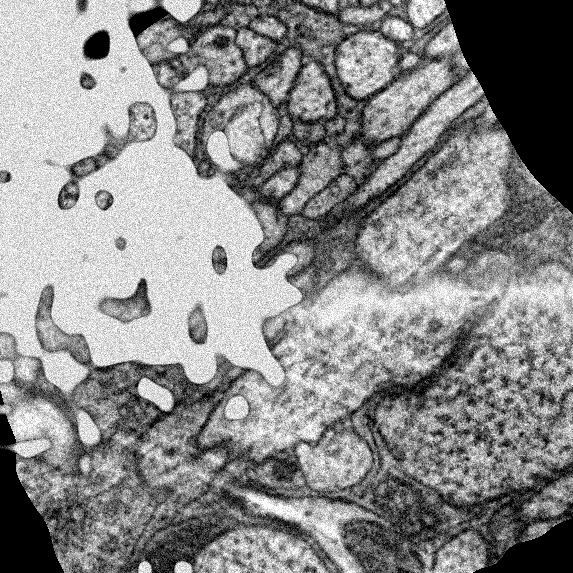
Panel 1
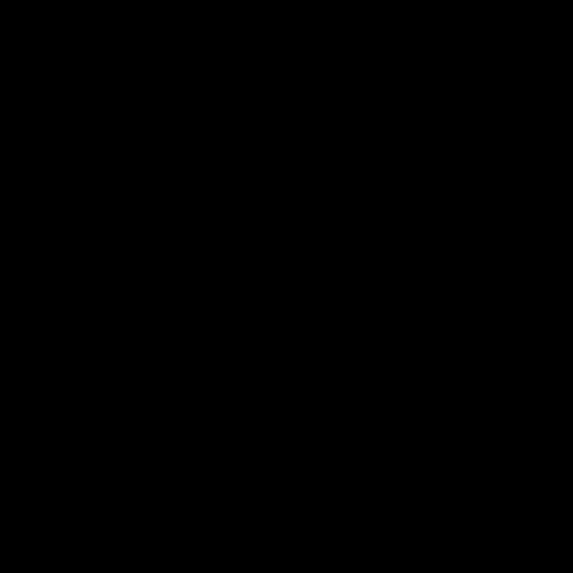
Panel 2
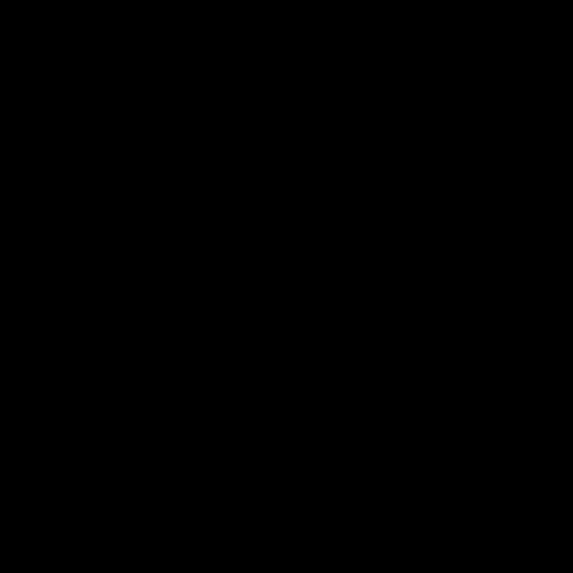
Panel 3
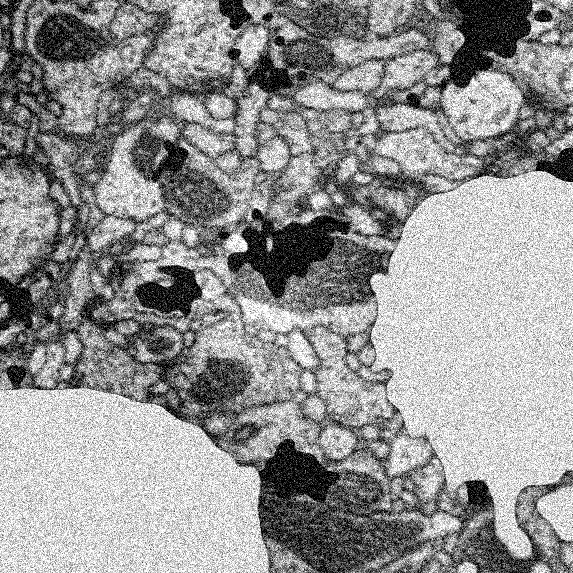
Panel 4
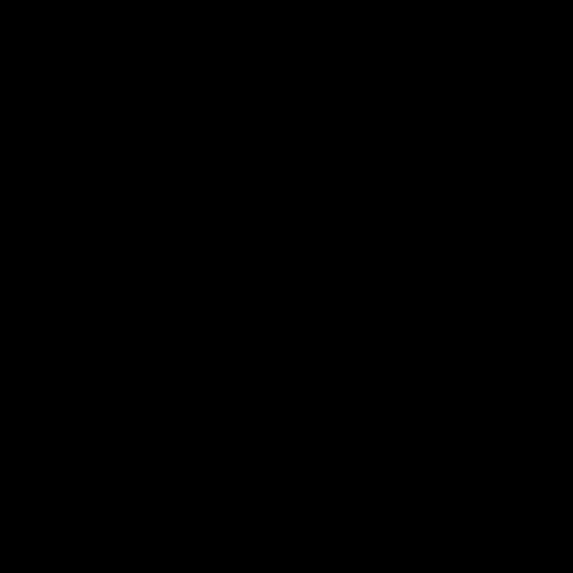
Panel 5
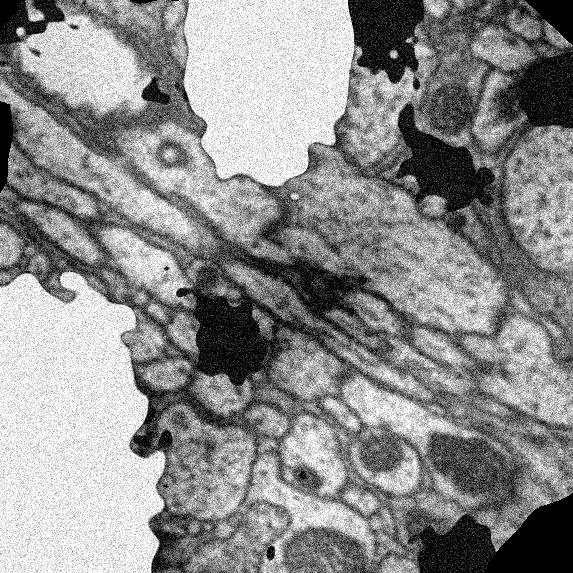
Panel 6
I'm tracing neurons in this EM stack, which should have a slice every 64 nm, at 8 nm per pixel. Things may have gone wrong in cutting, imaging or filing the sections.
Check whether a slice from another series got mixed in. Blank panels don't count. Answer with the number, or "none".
4

